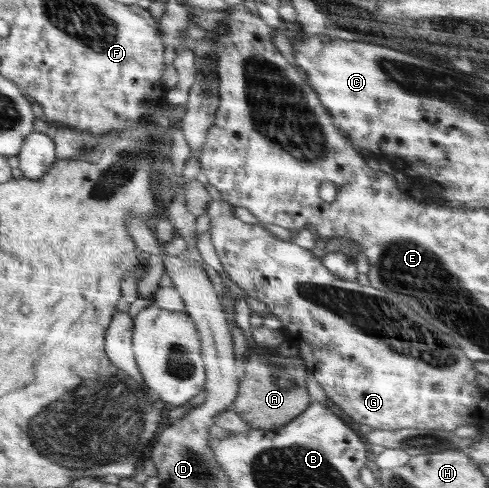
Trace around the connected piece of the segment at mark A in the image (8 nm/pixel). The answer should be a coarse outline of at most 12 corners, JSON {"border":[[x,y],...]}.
{"border":[[249,352],[228,410],[253,428],[310,406],[302,356]]}

